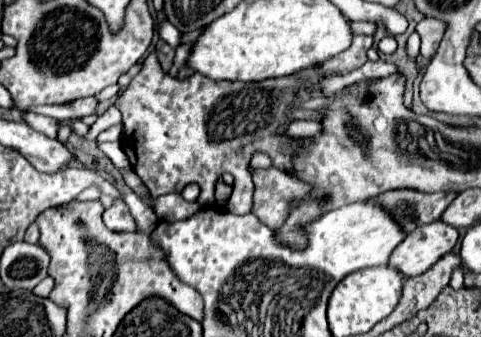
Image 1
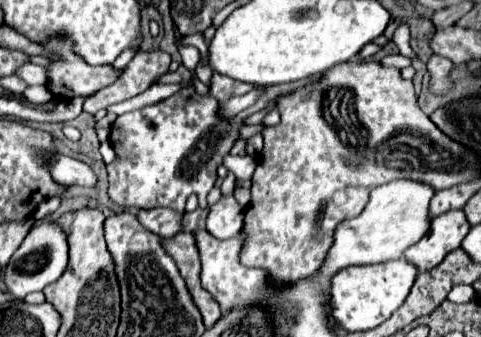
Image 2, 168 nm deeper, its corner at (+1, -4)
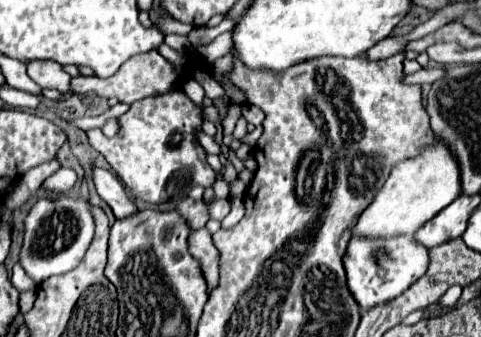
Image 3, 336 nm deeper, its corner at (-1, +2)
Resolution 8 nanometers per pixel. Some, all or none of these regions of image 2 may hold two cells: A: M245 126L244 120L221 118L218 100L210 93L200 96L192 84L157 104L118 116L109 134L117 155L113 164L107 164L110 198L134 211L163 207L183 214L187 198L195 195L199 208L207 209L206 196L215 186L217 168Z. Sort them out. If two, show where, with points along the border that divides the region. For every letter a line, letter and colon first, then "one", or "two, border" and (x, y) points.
A: one

